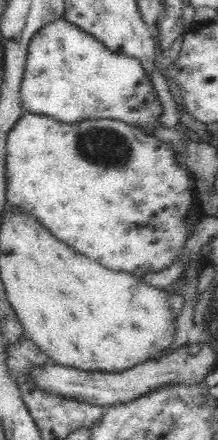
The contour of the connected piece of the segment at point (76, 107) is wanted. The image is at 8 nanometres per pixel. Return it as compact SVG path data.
M64 18L49 22L33 34L19 92L25 112L51 116L59 122L113 119L137 127L160 128L157 120L163 108L141 63L133 57L111 53L97 39Z

